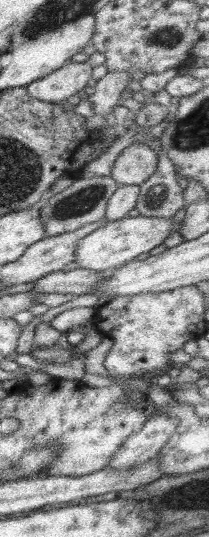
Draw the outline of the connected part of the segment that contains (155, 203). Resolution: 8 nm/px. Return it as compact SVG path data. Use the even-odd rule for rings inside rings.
M151 138L146 144L157 154L157 171L138 186L140 193L135 210L140 216L147 216L147 218L173 218L179 210L186 208L187 204L182 195L184 190L181 189L176 177L176 166L167 158L159 139Z

